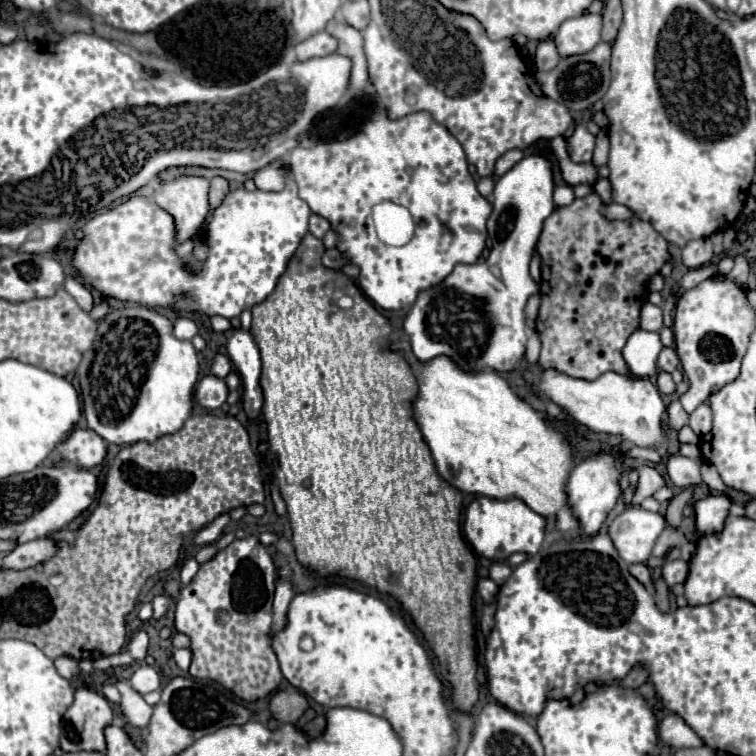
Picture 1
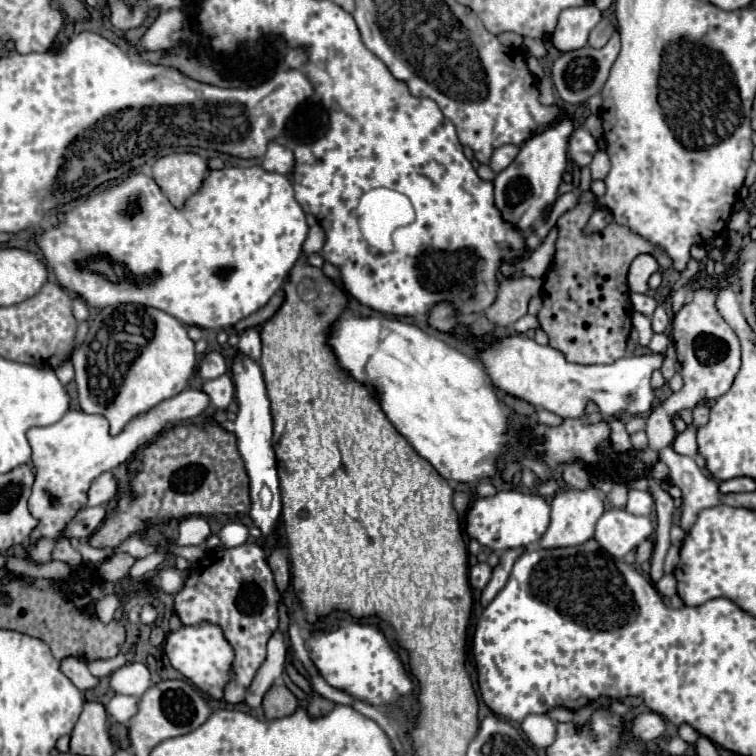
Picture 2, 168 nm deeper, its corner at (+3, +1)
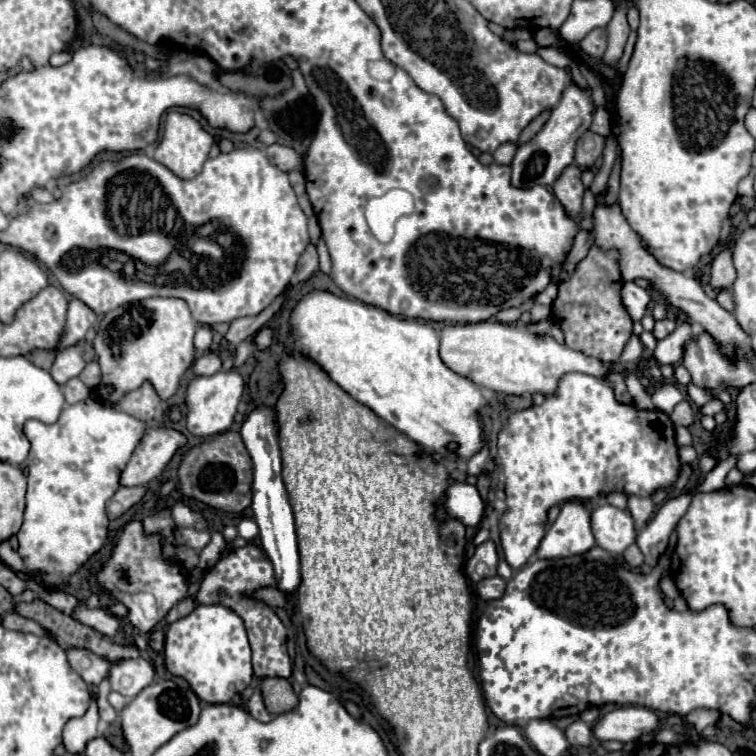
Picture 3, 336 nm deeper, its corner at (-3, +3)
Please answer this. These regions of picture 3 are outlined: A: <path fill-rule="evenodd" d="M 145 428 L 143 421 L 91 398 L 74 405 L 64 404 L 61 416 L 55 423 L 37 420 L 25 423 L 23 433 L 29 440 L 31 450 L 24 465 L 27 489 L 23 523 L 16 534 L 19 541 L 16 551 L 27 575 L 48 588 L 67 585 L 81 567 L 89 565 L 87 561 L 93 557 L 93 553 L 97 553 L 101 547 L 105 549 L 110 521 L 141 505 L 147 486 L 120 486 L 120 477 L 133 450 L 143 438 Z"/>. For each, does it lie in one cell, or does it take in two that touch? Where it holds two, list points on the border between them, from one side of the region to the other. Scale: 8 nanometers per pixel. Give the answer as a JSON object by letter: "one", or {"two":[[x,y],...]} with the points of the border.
{"A":{"two":[[120,486],[105,502],[106,514],[110,520]]}}

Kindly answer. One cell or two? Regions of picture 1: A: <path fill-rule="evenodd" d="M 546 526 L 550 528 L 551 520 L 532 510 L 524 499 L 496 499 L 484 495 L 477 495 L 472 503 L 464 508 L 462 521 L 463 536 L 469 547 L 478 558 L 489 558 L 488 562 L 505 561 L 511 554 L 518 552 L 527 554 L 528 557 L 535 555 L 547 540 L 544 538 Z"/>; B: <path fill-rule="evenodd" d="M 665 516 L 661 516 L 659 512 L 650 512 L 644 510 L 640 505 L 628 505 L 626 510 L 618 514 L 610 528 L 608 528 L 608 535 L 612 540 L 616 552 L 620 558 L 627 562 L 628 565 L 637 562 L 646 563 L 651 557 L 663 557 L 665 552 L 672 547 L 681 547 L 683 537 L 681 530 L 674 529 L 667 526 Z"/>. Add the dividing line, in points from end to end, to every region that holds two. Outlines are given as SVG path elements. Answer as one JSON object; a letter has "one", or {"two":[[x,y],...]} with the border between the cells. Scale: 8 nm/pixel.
{"A":"one","B":{"two":[[667,526],[655,539],[650,553],[651,556]]}}

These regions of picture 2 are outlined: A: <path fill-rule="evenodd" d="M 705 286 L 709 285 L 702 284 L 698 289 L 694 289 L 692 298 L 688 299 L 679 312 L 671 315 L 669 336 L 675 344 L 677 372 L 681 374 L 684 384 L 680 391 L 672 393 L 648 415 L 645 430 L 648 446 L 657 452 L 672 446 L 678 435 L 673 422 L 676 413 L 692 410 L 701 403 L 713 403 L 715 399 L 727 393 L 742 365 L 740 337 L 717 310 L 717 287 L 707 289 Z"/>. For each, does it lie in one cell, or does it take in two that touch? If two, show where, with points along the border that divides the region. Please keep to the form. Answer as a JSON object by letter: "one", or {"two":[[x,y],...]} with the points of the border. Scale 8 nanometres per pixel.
{"A":"one"}

